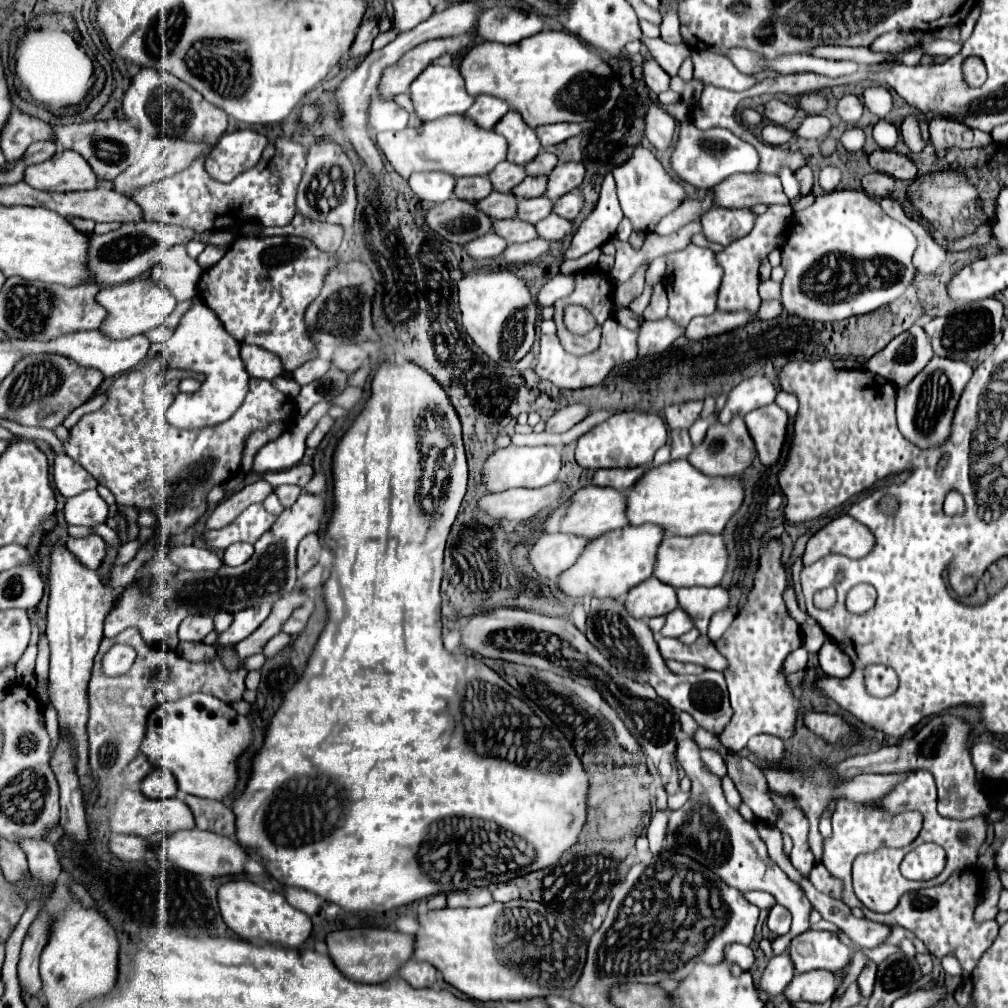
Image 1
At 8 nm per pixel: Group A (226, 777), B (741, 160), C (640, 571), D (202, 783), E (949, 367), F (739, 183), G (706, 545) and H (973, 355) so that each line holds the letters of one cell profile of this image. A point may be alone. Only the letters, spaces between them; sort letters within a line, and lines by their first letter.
A D
B
C
E
F
G
H

